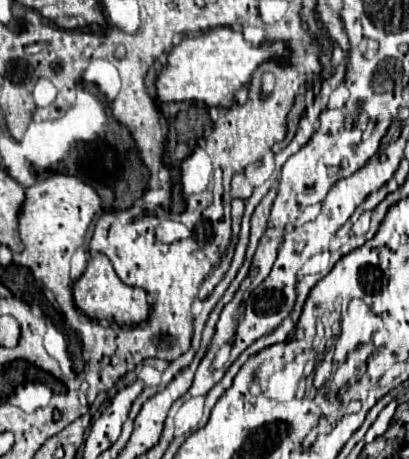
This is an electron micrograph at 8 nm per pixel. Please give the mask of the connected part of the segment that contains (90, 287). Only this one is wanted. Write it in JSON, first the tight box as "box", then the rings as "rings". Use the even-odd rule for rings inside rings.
{"box":[73,252,149,324],"rings":[[[93,252],[85,272],[73,282],[73,298],[75,304],[95,320],[107,320],[115,324],[137,324],[149,318],[149,304],[147,304],[147,294],[141,288],[127,286],[119,280],[119,276],[113,270],[113,264],[105,254]]]}

